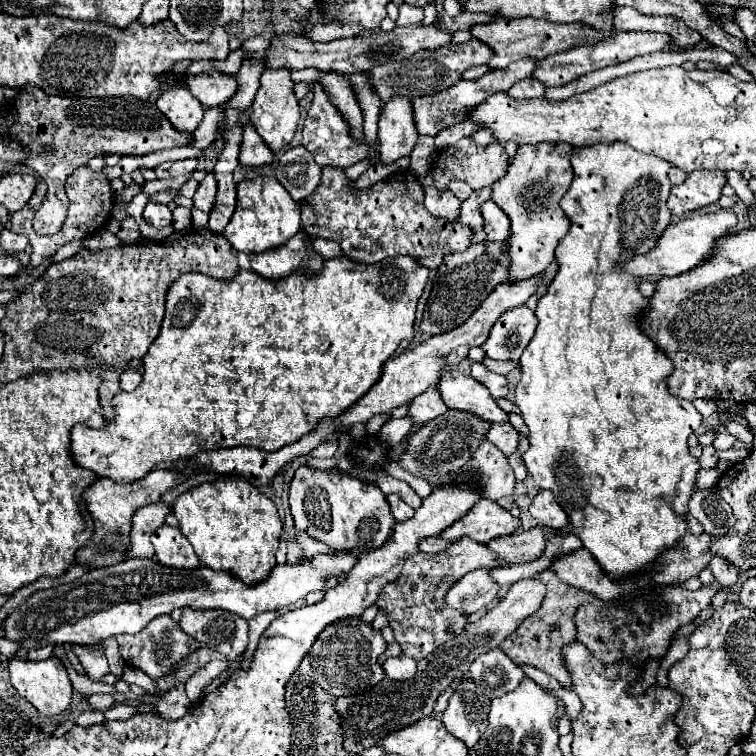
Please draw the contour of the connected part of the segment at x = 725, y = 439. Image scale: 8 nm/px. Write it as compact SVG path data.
M719 424L719 426L717 426L717 438L713 440L713 446L715 446L717 450L729 450L729 448L733 448L735 442L737 442L737 438L731 436L729 432L725 432L723 426Z

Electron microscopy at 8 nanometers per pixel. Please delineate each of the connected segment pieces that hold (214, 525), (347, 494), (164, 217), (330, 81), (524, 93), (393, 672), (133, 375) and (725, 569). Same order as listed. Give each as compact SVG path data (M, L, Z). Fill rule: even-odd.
M231 474L193 486L175 498L173 514L203 566L233 572L247 584L261 582L273 570L283 524L275 504L247 478Z
M301 464L295 470L289 488L289 504L295 520L297 532L307 532L315 540L327 544L331 550L373 546L379 548L389 534L393 532L395 518L391 516L385 494L379 486L359 482L343 472L315 470L307 464ZM313 472L333 474L333 476L313 476Z
M147 202L145 210L143 210L143 218L147 224L155 226L155 228L165 228L165 226L173 226L173 216L171 216L171 208L165 204L155 204L155 202Z
M327 72L321 78L321 84L323 84L323 88L327 88L327 92L331 92L331 100L335 100L335 106L339 108L339 112L343 112L343 116L351 124L353 136L361 138L361 134L363 134L363 126L361 126L363 114L361 114L361 108L359 108L355 96L353 96L353 88L351 88L349 80L343 74Z
M525 78L525 80L519 80L517 84L513 84L507 94L511 94L511 98L517 98L517 100L525 100L525 98L539 98L545 94L545 86L539 84L539 80L535 78Z
M405 654L397 656L397 658L387 658L383 662L383 670L387 674L387 678L391 680L407 680L415 674L415 668L417 668L417 662Z
M123 370L121 372L121 390L125 392L133 392L141 382L141 374L137 370Z
M713 556L713 560L709 562L713 574L715 574L715 580L727 588L727 586L733 586L737 582L737 576L739 576L739 570L729 564L729 560L725 560L723 556Z

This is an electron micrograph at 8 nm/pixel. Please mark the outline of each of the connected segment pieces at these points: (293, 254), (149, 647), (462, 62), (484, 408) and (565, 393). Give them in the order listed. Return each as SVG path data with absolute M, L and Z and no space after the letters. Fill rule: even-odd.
M297 232L287 244L271 248L261 254L249 254L251 268L267 278L283 278L297 268L315 272L321 268L323 258L303 244L303 232Z
M163 614L163 616L157 616L155 620L151 620L151 624L147 628L143 628L143 632L137 632L129 638L119 636L117 642L119 642L119 652L121 652L123 660L129 666L135 666L135 668L143 670L151 678L171 674L171 668L177 666L177 662L197 646L197 642L191 636L187 636L181 630L179 622L175 622L169 614Z
M471 38L469 42L463 44L447 44L447 46L439 46L435 50L423 50L417 52L415 56L403 60L403 62L395 62L395 64L383 64L383 66L375 66L369 74L371 74L371 82L377 90L377 94L381 96L383 102L387 102L393 96L409 96L409 98L419 98L419 96L427 96L427 94L435 94L441 90L451 88L451 84L461 80L461 74L471 68L471 66L479 66L479 64L487 64L493 56L493 50L483 44L477 38Z
M447 370L439 382L439 392L449 408L469 410L491 422L509 420L507 412L503 412L487 392L487 386L477 382L473 376L465 376L457 370Z
M623 142L597 144L597 146L589 146L589 148L575 148L573 156L571 156L571 164L573 164L573 170L575 170L575 178L573 178L573 184L571 184L569 192L561 200L561 208L569 216L571 228L555 250L555 258L559 262L559 272L557 272L555 280L549 284L547 294L537 304L535 316L539 318L539 324L537 324L535 336L531 338L529 346L525 348L525 352L521 356L521 380L515 386L515 404L519 406L521 416L527 424L527 428L529 428L529 444L531 446L523 454L523 462L529 470L529 474L533 476L535 484L543 490L553 492L557 504L565 510L565 514L569 518L571 532L581 538L583 546L591 552L591 556L597 560L597 564L605 570L609 580L623 582L631 576L639 576L639 572L643 574L645 568L655 562L655 558L659 558L663 552L675 548L677 540L683 538L685 532L687 532L687 520L685 520L685 514L689 512L687 502L691 500L691 496L695 492L697 472L701 468L699 460L689 454L687 438L699 428L703 416L695 410L695 406L691 402L681 400L681 398L667 392L665 378L669 376L673 364L655 346L655 342L649 340L641 332L641 328L637 326L637 318L649 306L649 300L645 296L641 296L641 292L637 290L637 280L631 274L623 274L623 272L619 272L619 268L615 268L615 262L623 262L623 260L629 260L631 256L635 256L639 252L651 250L655 246L657 236L661 236L663 228L667 228L667 224L671 222L671 214L665 206L669 190L671 190L671 182L667 178L667 172L671 168L671 164L667 164L665 160L659 160L657 156L641 154L641 152L633 150L629 144L623 144Z

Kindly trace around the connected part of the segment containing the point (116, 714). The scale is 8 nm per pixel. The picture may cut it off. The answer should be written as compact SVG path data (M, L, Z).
M127 705L112 706L104 712L106 720L128 720L136 713L136 708Z

